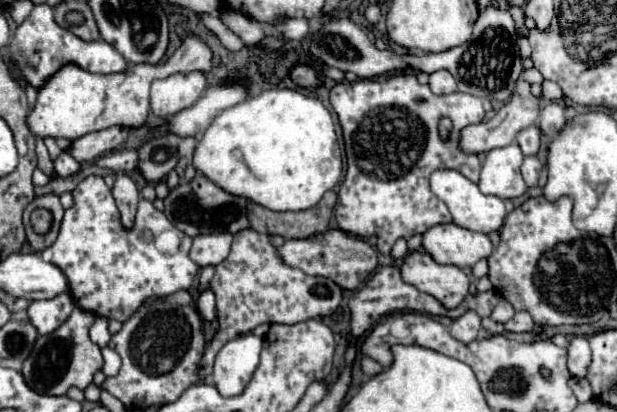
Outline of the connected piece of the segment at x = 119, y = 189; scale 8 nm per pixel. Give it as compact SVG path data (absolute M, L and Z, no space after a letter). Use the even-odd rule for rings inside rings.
M117 175L115 177L113 197L115 197L115 203L121 211L123 225L131 227L133 219L135 219L137 203L139 203L139 189L137 189L137 185L133 183L133 179L129 175Z

